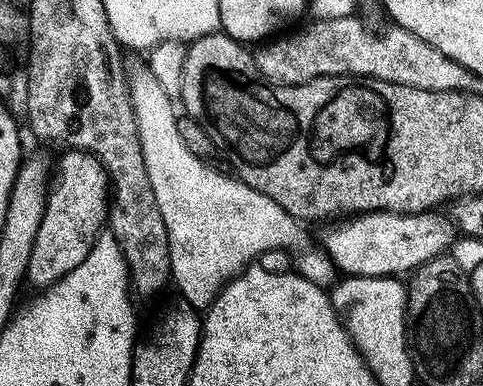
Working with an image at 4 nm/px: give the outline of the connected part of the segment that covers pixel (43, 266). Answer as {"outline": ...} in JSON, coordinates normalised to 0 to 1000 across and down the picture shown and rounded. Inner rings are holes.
{"outline":[[[164,391],[135,394],[135,407],[124,417],[124,461],[114,461],[99,505],[99,534],[87,557],[87,578],[79,585],[79,604],[70,609],[70,645],[62,650],[62,676],[58,681],[56,736],[77,738],[77,751],[89,754],[114,728],[124,728],[161,681],[186,661],[190,635],[199,617],[207,611],[224,570],[228,539],[228,461],[224,446],[211,433],[211,422],[199,407],[188,407],[184,396]]]}

